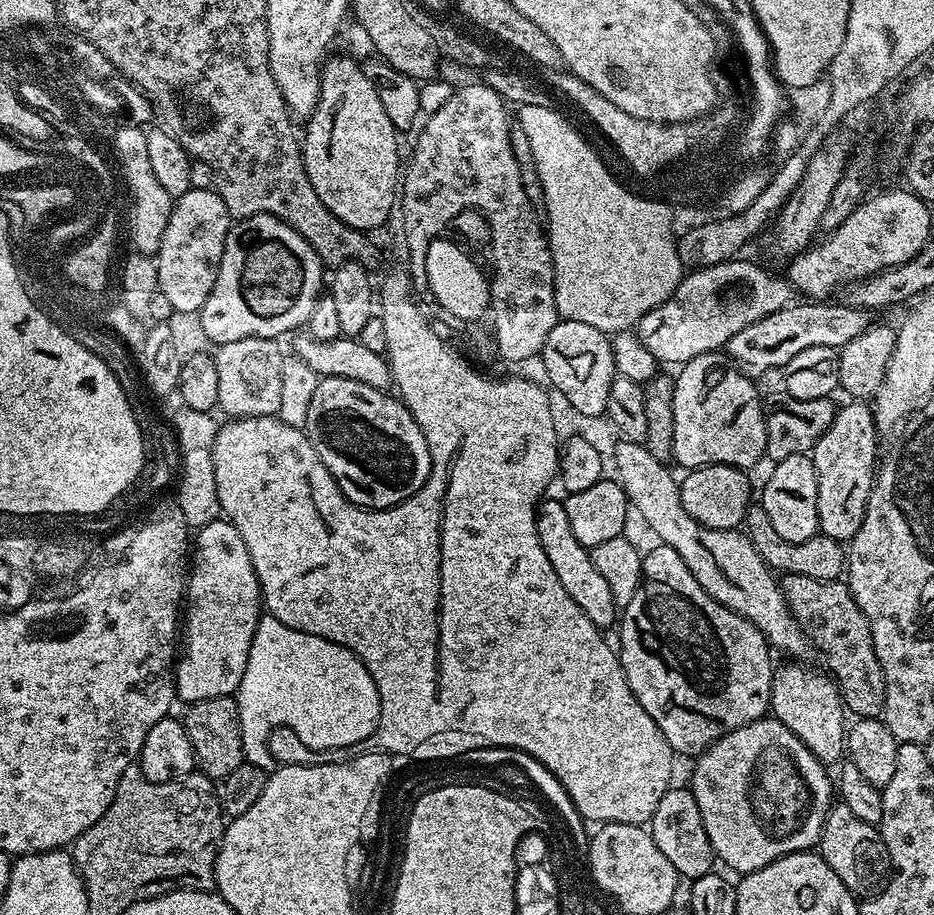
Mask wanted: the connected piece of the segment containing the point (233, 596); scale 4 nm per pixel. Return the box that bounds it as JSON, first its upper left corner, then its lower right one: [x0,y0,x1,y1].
[174,518,261,705]

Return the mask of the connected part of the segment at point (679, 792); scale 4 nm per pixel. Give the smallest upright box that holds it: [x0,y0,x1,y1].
[650,786,717,881]

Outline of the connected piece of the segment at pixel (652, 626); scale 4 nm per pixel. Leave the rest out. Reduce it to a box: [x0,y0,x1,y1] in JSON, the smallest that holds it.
[618,543,774,758]

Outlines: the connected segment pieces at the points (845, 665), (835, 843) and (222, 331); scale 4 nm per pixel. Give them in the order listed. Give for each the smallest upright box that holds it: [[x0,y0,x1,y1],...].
[[782,574,886,718],[818,802,890,894],[198,214,325,346]]

